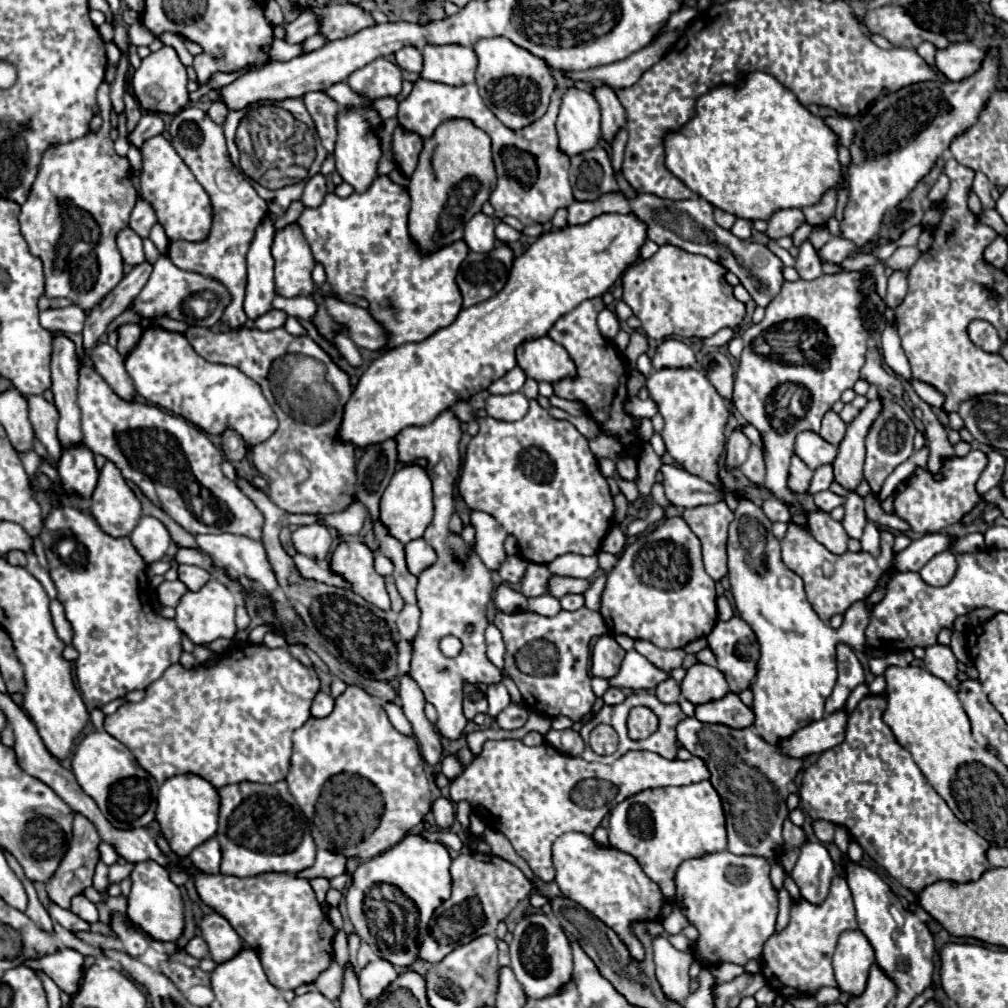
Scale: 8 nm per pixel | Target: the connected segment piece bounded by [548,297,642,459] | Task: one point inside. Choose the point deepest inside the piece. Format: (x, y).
(600, 382)

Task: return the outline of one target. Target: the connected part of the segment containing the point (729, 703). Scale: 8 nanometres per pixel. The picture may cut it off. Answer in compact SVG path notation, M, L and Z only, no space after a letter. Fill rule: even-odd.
M728 693L724 699L696 705L694 717L702 723L722 723L732 729L750 727L754 723L754 713L748 709L738 695Z

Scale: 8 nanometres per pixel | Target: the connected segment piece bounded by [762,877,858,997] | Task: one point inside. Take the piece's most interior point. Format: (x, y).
(799, 960)

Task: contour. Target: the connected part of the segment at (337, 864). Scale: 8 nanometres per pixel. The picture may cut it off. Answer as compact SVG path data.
M318 851L316 855L316 863L298 873L300 877L304 879L312 879L312 877L326 877L326 879L332 879L336 875L342 875L344 869L346 869L346 857L344 855L338 855L338 853L332 853L332 851Z

